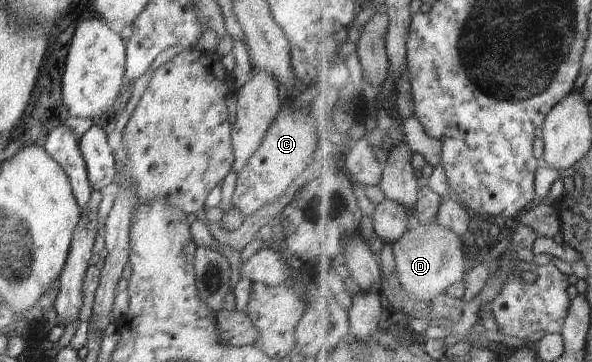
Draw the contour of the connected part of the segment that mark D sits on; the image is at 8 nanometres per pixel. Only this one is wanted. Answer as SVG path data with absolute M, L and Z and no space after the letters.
M416 224L405 237L393 247L399 278L409 294L430 298L445 294L457 283L465 281L468 274L463 239L452 229L435 224Z

